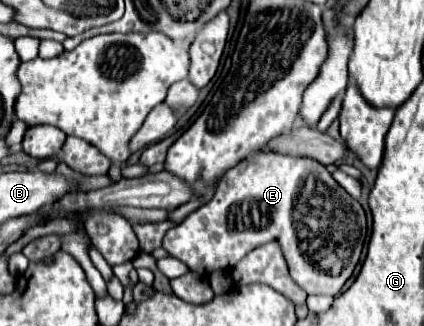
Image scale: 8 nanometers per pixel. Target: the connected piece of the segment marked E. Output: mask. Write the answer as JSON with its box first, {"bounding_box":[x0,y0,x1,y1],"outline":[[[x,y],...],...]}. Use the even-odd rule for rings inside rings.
{"bounding_box":[163,152,367,296],"outline":[[[263,152],[263,154],[251,154],[245,160],[241,160],[237,166],[227,170],[217,184],[215,196],[207,204],[191,212],[181,224],[167,230],[163,238],[163,248],[167,250],[167,254],[185,262],[189,270],[201,276],[209,276],[217,270],[233,268],[253,248],[265,242],[277,240],[289,264],[291,278],[307,294],[335,296],[335,294],[341,294],[343,284],[351,278],[355,266],[359,264],[365,238],[367,238],[365,210],[349,194],[345,198],[345,190],[331,178],[325,166],[309,158],[297,160],[297,158],[289,158],[289,156],[281,156],[273,152]],[[329,190],[335,192],[335,204],[339,206],[327,208],[325,202],[333,202],[327,196]]]}

